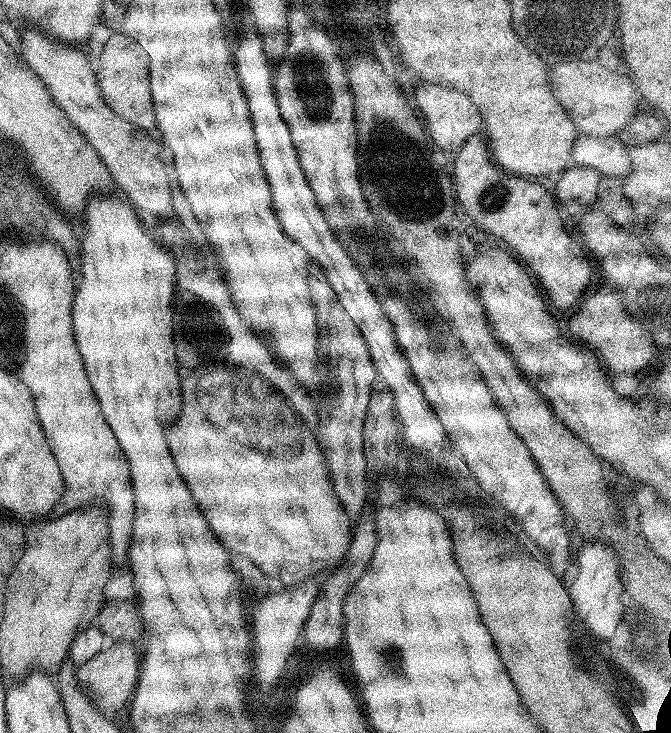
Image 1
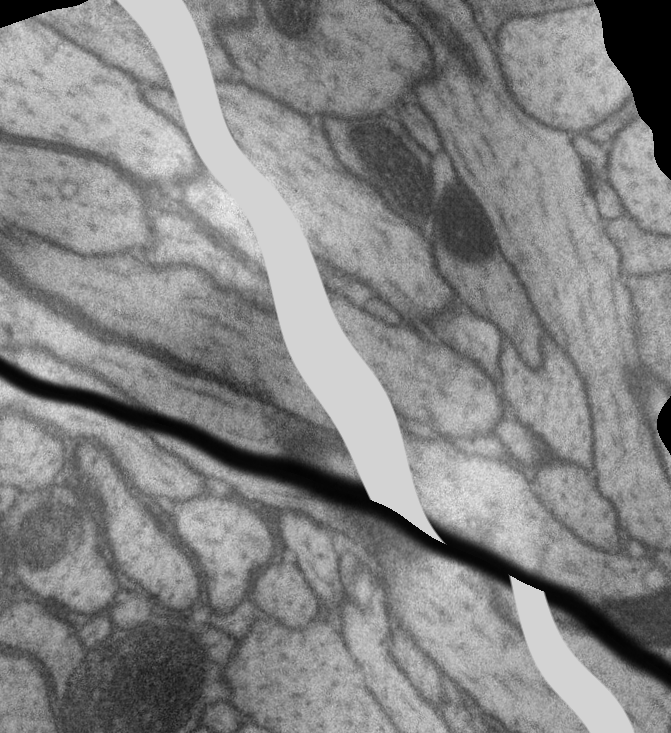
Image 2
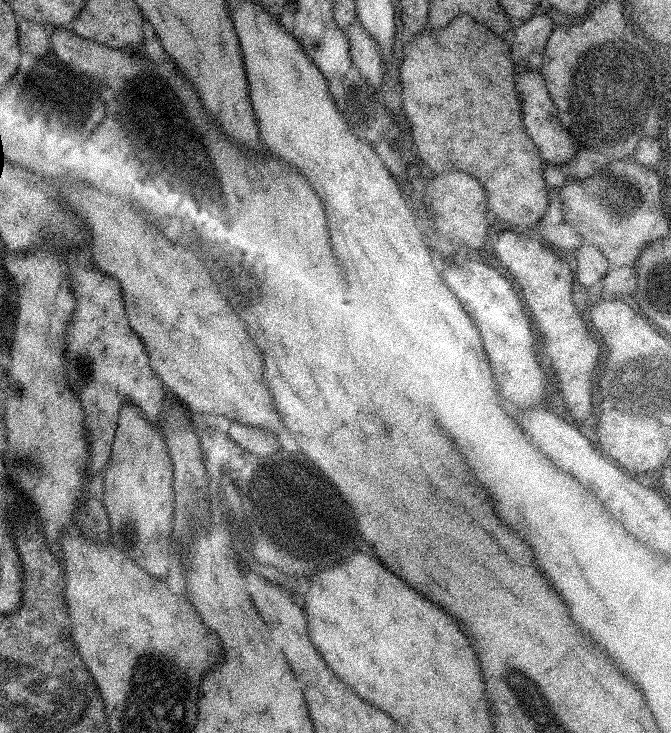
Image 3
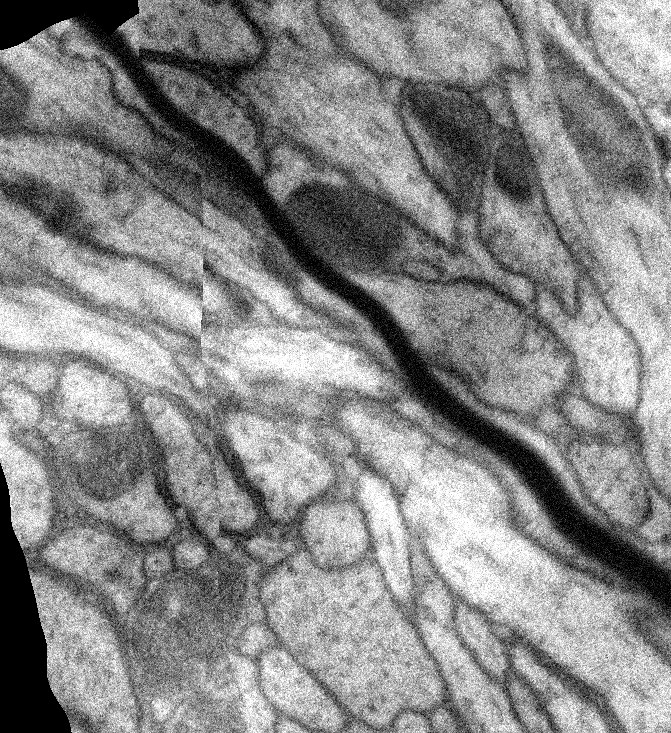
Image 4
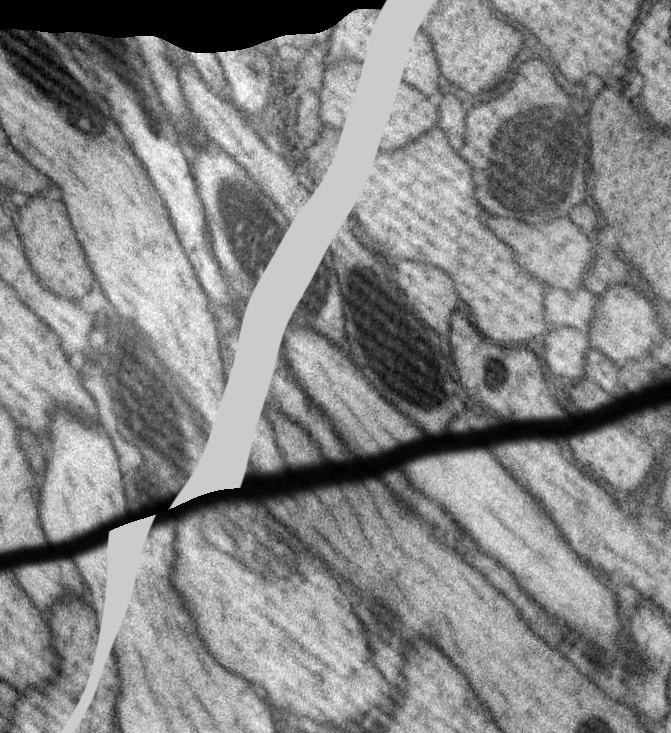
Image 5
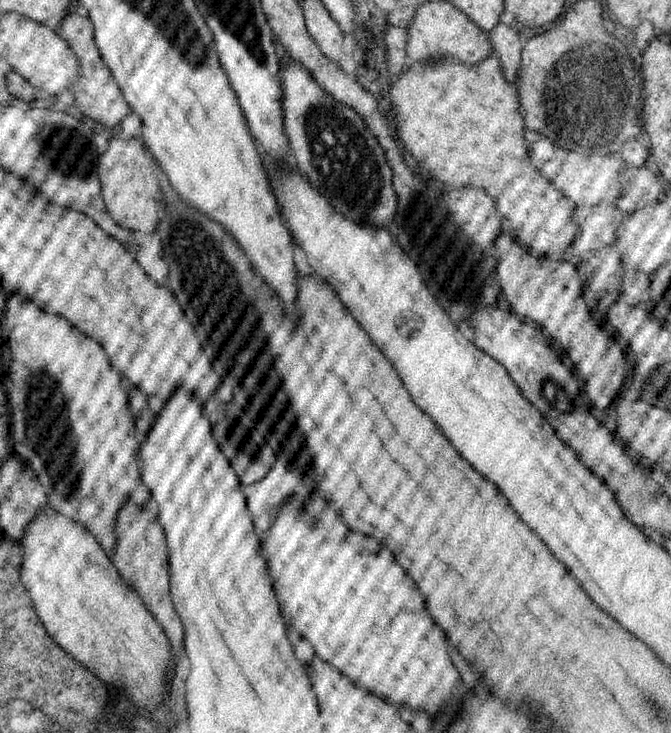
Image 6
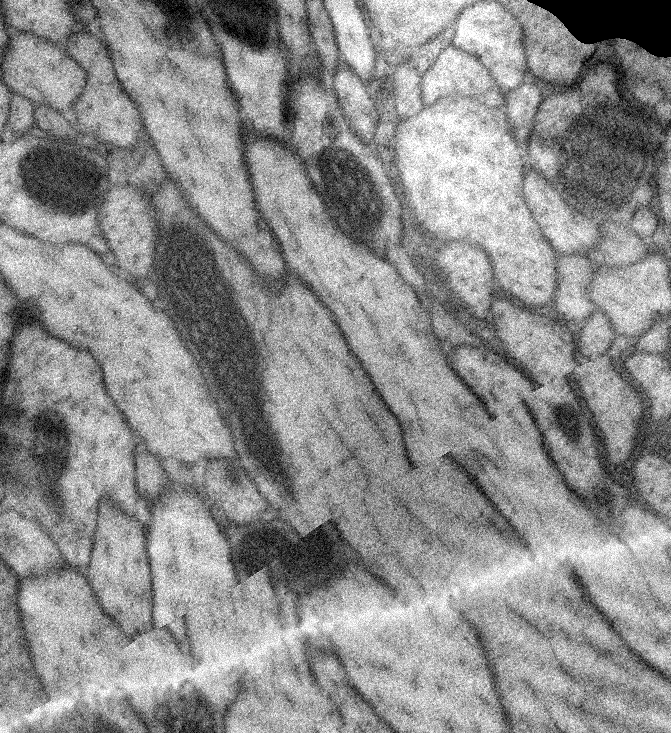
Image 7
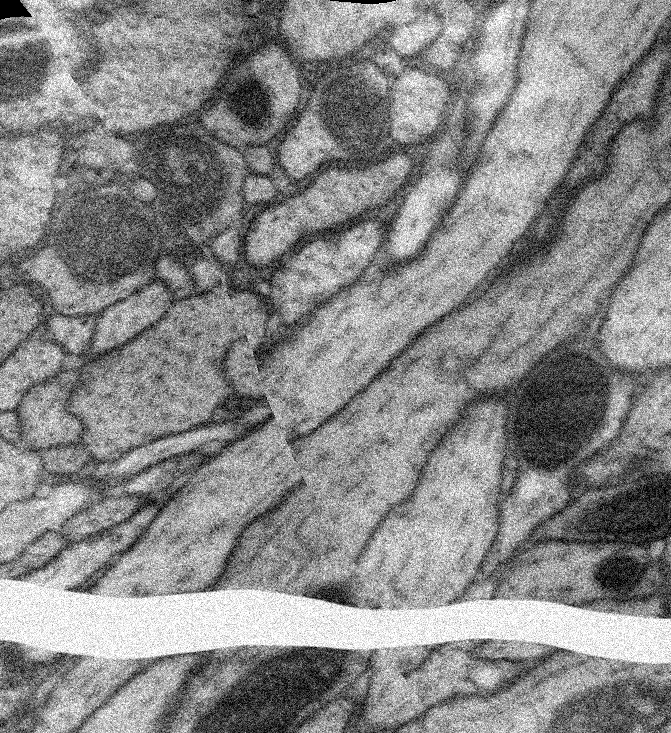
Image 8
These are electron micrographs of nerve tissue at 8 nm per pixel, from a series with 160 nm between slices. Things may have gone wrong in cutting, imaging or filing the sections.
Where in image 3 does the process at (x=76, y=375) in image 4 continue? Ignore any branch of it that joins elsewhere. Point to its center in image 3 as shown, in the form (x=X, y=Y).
(x=637, y=442)

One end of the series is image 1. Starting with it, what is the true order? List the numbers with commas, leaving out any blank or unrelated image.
1, 5, 6, 7, 3, 8, 4, 2

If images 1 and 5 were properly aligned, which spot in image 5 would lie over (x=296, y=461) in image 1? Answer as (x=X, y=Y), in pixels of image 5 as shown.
(x=286, y=573)

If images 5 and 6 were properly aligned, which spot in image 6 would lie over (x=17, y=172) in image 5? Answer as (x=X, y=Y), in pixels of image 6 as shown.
(x=110, y=112)

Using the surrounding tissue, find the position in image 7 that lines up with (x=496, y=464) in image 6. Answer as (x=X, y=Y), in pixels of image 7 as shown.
(x=510, y=506)

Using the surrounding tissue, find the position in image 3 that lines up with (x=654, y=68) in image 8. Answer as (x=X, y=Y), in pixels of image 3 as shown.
(x=613, y=695)

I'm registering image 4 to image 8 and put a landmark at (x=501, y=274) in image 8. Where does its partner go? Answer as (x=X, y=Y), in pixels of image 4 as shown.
(x=236, y=268)

